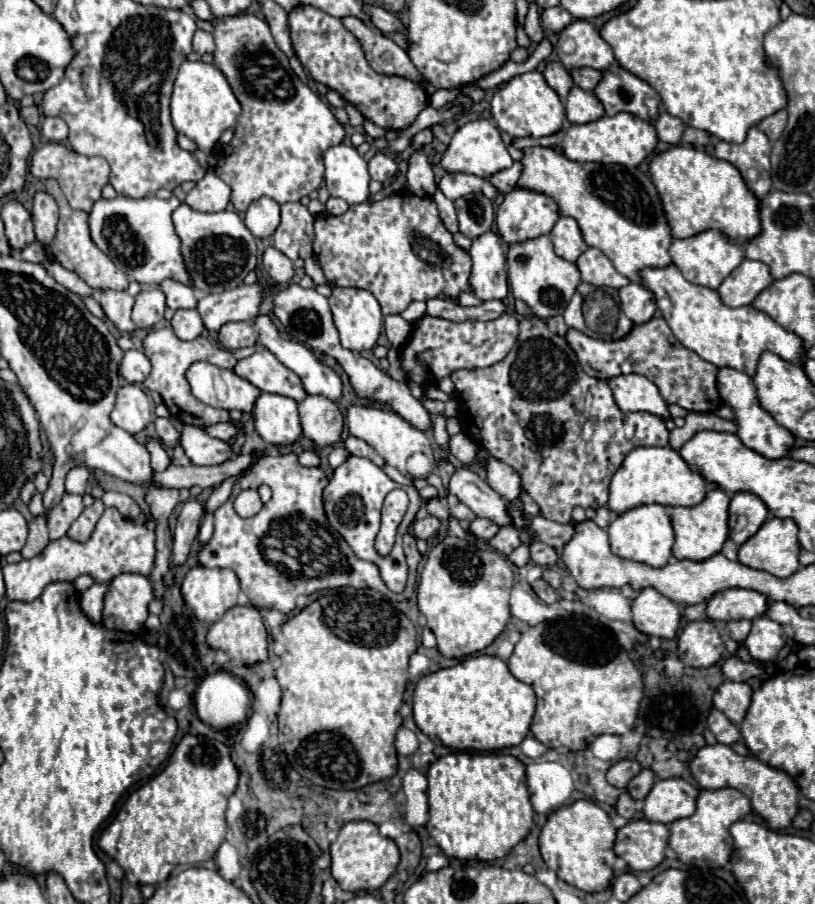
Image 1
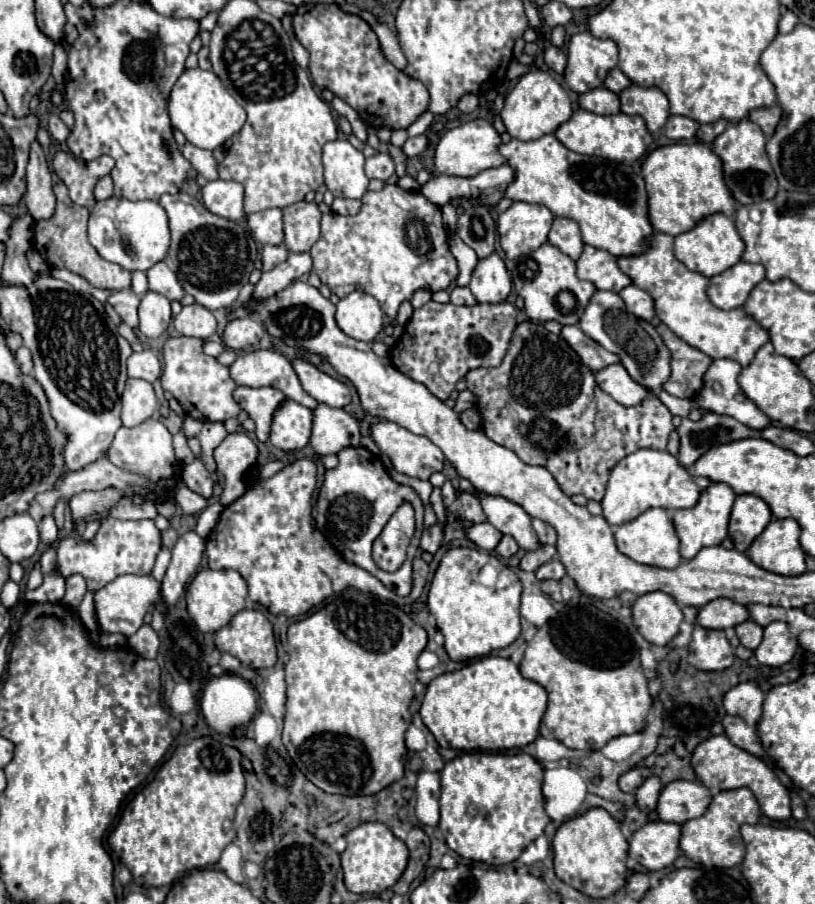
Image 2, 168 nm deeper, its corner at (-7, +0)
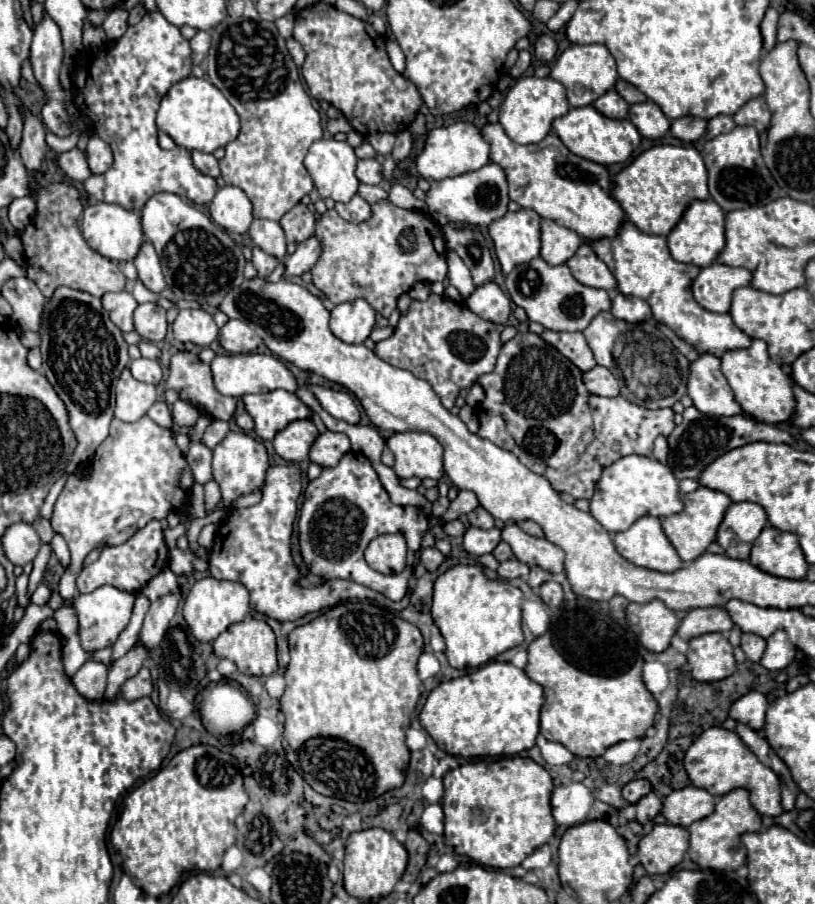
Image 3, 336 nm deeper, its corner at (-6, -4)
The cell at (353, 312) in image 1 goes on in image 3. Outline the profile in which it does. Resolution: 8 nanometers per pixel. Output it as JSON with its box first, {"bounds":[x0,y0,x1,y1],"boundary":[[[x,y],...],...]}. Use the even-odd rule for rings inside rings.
{"bounds":[330,301,374,343],"boundary":[[[364,301],[340,303],[330,311],[330,331],[344,343],[364,343],[374,329],[374,309]]]}

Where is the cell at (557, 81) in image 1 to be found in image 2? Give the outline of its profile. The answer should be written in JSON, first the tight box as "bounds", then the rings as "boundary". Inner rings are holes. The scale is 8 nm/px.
{"bounds":[545,47,567,75],"boundary":[[[547,47],[545,49],[545,63],[557,75],[563,75],[565,73],[565,67],[567,67],[567,55],[559,47]]]}

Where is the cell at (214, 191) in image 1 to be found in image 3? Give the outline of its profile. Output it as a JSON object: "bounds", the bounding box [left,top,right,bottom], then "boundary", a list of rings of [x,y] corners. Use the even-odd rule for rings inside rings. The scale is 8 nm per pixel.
{"bounds":[210,185,252,233],"boundary":[[[226,185],[218,189],[216,197],[210,203],[212,219],[230,233],[246,233],[252,223],[252,203],[246,193],[238,187]]]}

